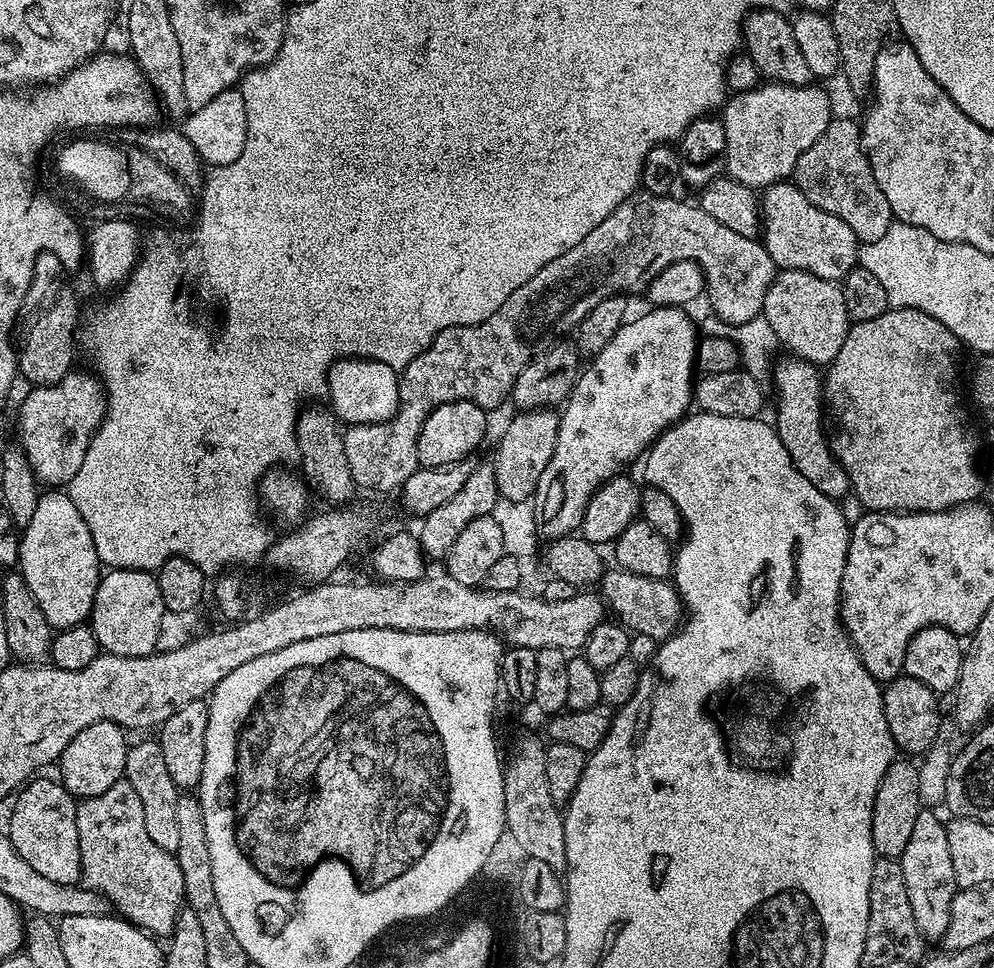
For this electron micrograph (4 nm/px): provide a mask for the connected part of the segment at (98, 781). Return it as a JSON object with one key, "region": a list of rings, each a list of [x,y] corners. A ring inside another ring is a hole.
{"region":[[[109,720],[94,722],[86,726],[86,730],[74,734],[70,746],[66,746],[58,761],[59,779],[71,796],[77,798],[97,796],[105,790],[110,790],[114,782],[122,779],[126,766],[126,754],[130,747],[130,740],[124,736],[127,736],[125,729]]]}

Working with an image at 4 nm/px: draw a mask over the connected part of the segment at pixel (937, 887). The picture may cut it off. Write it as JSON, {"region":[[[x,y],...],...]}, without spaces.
{"region":[[[922,808],[915,819],[913,833],[903,854],[898,858],[909,895],[910,910],[918,932],[927,941],[939,941],[947,932],[953,896],[958,891],[954,868],[950,857],[950,846],[946,839],[947,825],[930,808]]]}

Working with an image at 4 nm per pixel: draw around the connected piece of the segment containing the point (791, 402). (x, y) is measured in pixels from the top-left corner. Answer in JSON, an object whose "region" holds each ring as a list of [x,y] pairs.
{"region":[[[787,358],[774,368],[776,376],[776,420],[774,427],[782,446],[786,446],[786,454],[794,462],[794,466],[813,484],[823,496],[841,498],[849,495],[850,485],[848,475],[844,467],[836,461],[836,455],[832,452],[829,437],[824,436],[822,420],[822,397],[824,385],[822,372],[817,365]]]}

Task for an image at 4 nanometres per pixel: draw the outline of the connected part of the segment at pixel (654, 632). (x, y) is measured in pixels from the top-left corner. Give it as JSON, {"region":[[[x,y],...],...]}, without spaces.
{"region":[[[612,566],[598,581],[598,592],[605,605],[617,621],[628,629],[629,633],[646,634],[658,642],[668,640],[680,627],[686,613],[680,593],[668,580],[642,578],[630,574],[625,568]]]}

